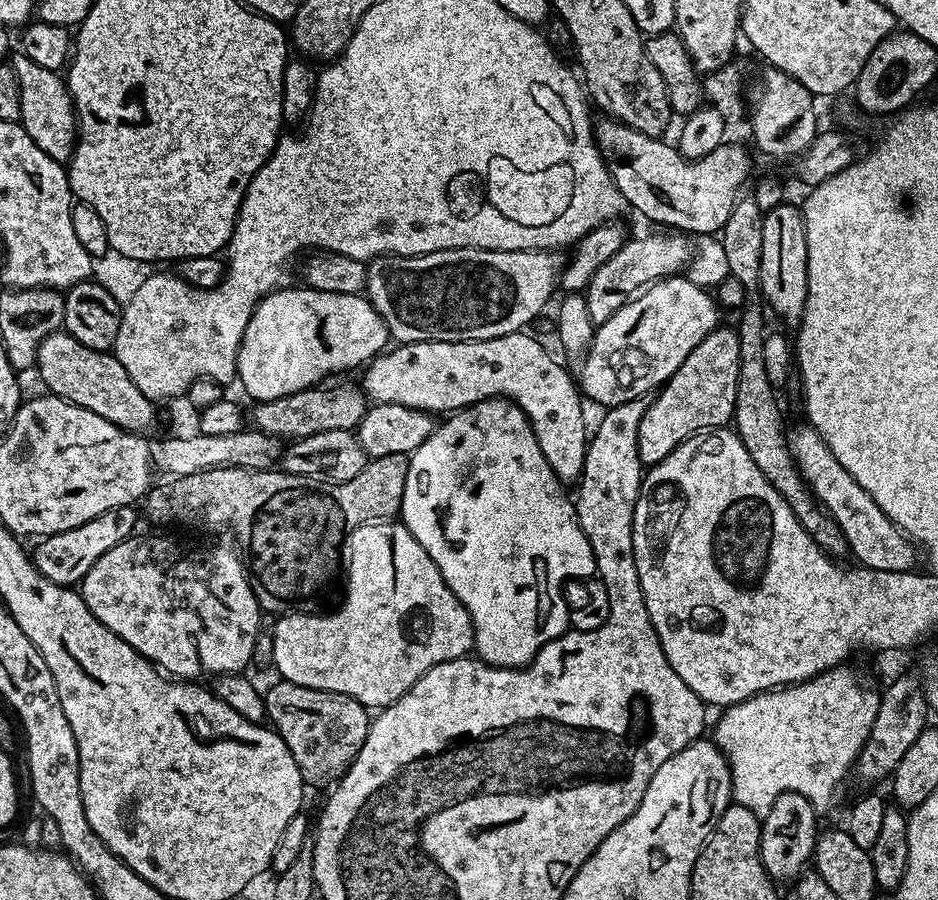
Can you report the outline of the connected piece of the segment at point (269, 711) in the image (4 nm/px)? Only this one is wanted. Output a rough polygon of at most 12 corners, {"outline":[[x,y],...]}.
{"outline":[[277,679],[265,717],[305,785],[331,785],[362,750],[369,709]]}

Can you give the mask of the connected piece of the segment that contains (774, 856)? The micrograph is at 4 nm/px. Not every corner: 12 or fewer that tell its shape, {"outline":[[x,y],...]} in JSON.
{"outline":[[802,794],[774,798],[760,822],[773,881],[795,881],[816,851],[818,809]]}

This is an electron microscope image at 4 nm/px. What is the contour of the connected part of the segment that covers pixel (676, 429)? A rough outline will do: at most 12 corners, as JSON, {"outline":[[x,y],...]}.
{"outline":[[718,326],[651,397],[641,465],[732,420],[740,334]]}

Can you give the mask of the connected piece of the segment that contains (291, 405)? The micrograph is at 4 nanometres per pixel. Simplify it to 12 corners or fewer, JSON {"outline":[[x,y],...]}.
{"outline":[[317,386],[250,412],[266,435],[295,442],[355,430],[368,413],[363,387]]}

